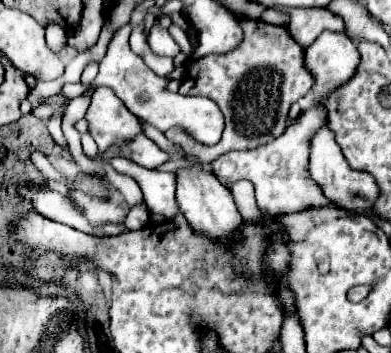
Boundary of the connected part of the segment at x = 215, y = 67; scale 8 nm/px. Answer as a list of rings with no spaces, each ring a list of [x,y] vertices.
[[[241,20],[245,28],[241,44],[227,54],[207,54],[189,64],[179,92],[211,98],[225,116],[225,130],[215,146],[203,146],[189,138],[183,130],[167,130],[165,136],[181,146],[189,156],[209,164],[213,158],[231,150],[259,148],[279,138],[287,128],[287,112],[293,102],[303,98],[313,78],[303,66],[303,48],[289,36],[283,26],[255,20]]]

